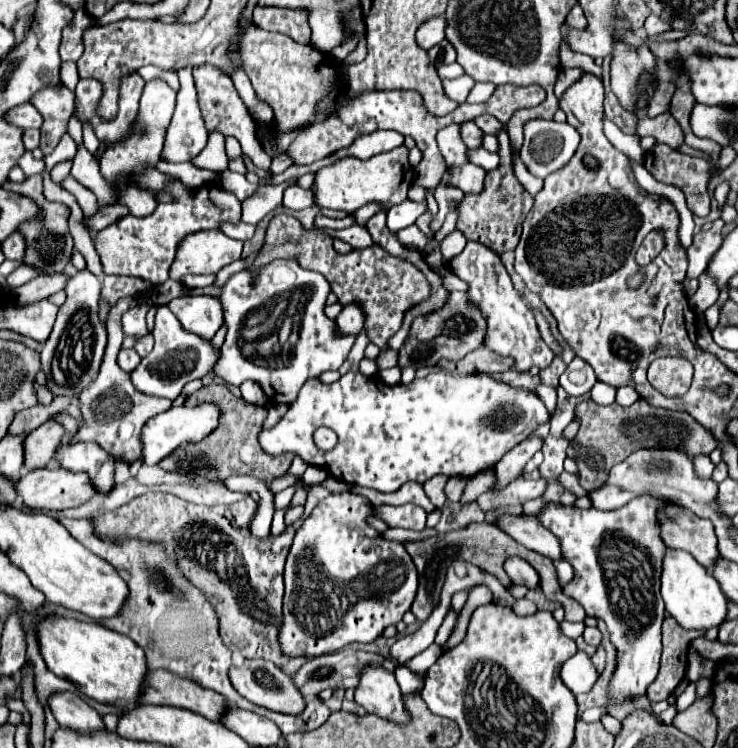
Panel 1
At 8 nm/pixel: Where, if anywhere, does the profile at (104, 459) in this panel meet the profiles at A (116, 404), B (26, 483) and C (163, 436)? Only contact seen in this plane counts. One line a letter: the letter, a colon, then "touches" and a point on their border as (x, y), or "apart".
A: touches (98, 444)
B: touches (80, 471)
C: apart

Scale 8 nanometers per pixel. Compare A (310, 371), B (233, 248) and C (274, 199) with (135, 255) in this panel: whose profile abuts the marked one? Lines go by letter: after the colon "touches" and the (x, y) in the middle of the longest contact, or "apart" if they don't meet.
A: touches (161, 284)
B: touches (181, 242)
C: touches (240, 209)

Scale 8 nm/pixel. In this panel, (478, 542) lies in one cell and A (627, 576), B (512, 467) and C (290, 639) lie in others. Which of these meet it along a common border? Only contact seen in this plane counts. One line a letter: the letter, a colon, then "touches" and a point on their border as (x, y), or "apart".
A: touches (574, 599)
B: apart
C: touches (416, 573)

